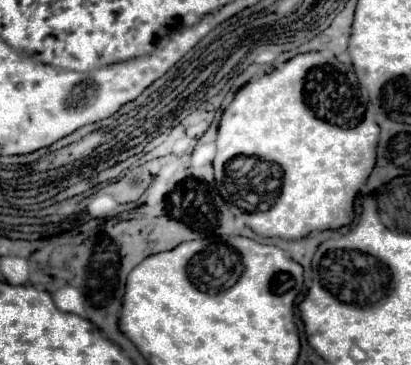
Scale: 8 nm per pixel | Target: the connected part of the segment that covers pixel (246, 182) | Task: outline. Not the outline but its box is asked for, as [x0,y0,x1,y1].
[213,53,379,239]

